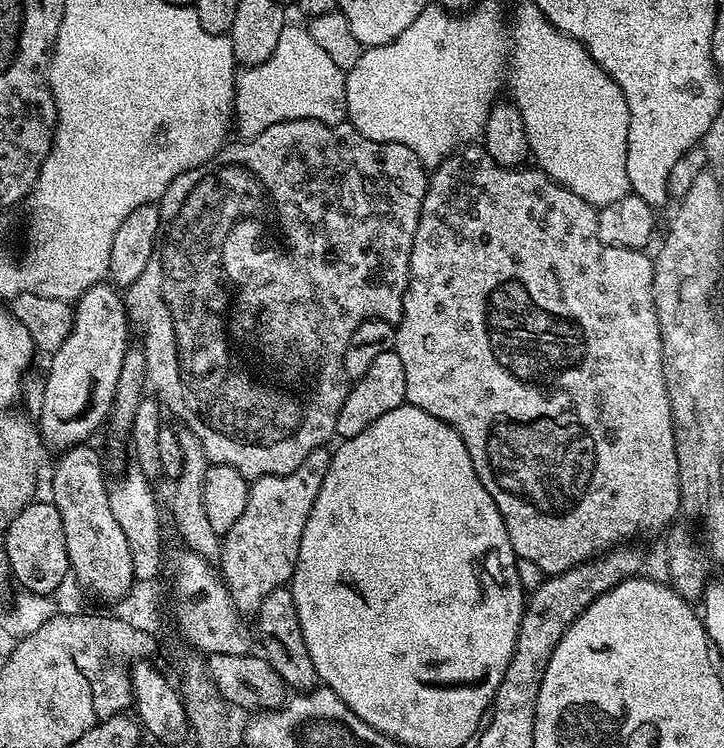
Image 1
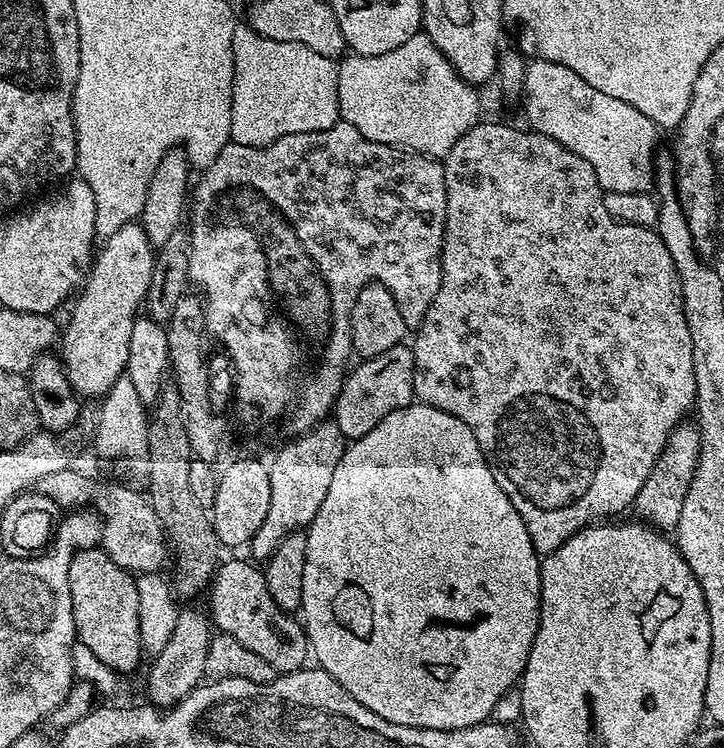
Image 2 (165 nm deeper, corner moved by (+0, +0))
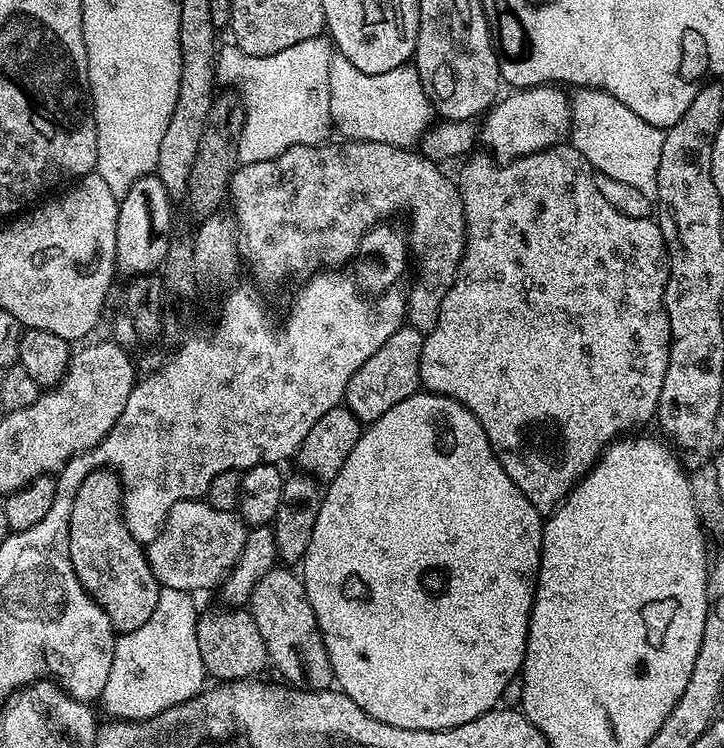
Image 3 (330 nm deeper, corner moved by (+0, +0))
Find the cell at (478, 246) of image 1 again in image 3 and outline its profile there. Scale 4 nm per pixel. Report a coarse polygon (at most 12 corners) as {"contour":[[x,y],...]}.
{"contour":[[571,143],[458,176],[420,383],[542,514],[655,417],[668,242]]}

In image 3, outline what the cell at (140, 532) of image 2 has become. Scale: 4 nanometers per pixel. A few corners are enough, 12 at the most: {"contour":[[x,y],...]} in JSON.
{"contour":[[180,500],[146,546],[162,586],[215,589],[248,528],[236,512]]}

